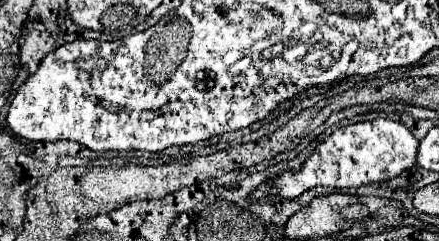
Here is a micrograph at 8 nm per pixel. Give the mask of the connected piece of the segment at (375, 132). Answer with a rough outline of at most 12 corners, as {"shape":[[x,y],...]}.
{"shape":[[405,124],[343,126],[251,202],[391,180],[415,164]]}

